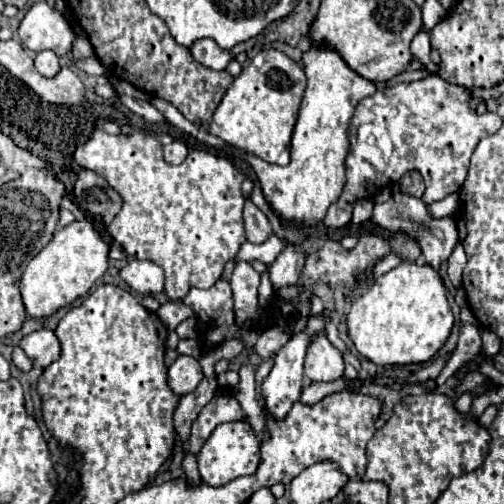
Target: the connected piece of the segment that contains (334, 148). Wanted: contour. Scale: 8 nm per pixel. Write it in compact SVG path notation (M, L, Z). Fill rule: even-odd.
M310 48L308 52L304 52L302 64L304 64L308 84L306 84L298 120L296 120L296 126L292 132L292 156L290 156L288 166L268 164L254 154L240 152L238 148L224 144L220 138L216 138L204 130L198 130L198 126L188 122L170 102L160 100L160 98L150 98L150 104L154 108L158 108L166 116L166 120L172 122L174 126L178 126L180 130L192 134L194 138L198 138L200 142L204 142L212 148L220 148L226 152L230 150L236 156L244 156L246 162L254 168L256 176L258 176L266 204L272 208L272 212L278 218L282 218L284 222L288 222L290 226L296 226L296 228L308 228L308 226L322 222L330 204L334 204L338 200L338 196L346 184L344 160L350 150L348 122L354 114L356 104L362 98L372 96L376 92L374 82L370 82L370 80L358 76L354 70L350 70L346 66L346 62L340 58L340 54L330 48Z

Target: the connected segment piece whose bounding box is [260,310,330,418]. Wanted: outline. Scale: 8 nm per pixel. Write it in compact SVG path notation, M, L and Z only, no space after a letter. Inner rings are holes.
M324 310L320 316L308 316L306 328L292 334L292 338L274 354L274 366L268 374L268 378L262 382L262 396L264 396L264 404L268 408L268 412L274 412L274 416L282 418L286 416L286 412L290 410L290 404L294 404L294 400L300 398L300 390L304 386L304 376L302 376L302 368L304 368L304 356L308 346L320 336L326 334L326 322L330 320L330 310Z

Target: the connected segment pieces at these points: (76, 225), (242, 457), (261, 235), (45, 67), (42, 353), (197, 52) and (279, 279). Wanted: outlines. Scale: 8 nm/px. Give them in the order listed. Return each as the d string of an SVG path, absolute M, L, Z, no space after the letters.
M76 220L64 228L58 228L54 238L30 260L22 274L20 294L28 318L52 316L56 310L86 296L92 284L100 280L108 268L108 250L108 242L88 220Z
M236 422L236 424L220 424L210 440L206 440L206 444L202 446L202 452L198 454L198 470L204 482L208 482L210 486L222 486L238 476L246 476L246 474L254 474L258 466L258 440L252 432L252 428L244 422Z
M246 200L244 204L244 228L246 228L246 238L252 244L262 244L272 236L272 224L268 216L250 200Z
M50 50L38 52L38 56L34 58L34 64L36 64L36 70L46 78L54 78L60 72L60 58Z
M46 328L24 336L18 346L32 360L32 364L40 366L40 368L50 366L52 362L56 362L60 358L60 342L58 342L56 334Z
M210 38L196 40L190 46L190 54L194 56L196 62L200 62L202 66L212 68L212 70L224 70L226 64L232 60L232 56L226 50L218 48L218 44L214 44L214 40L210 40Z
M288 244L276 262L270 266L270 282L274 290L282 290L288 286L298 286L300 274L304 270L306 256L298 250L298 244Z

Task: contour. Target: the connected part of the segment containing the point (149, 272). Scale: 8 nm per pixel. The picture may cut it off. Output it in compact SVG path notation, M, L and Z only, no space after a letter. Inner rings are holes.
M130 260L122 270L120 278L140 296L154 296L164 292L164 272L158 264L148 260Z

